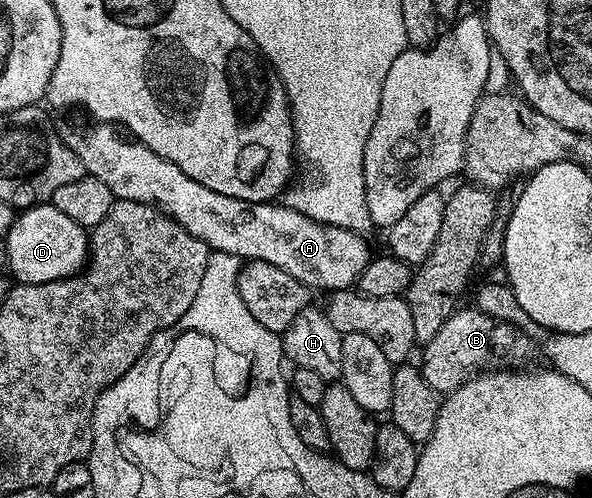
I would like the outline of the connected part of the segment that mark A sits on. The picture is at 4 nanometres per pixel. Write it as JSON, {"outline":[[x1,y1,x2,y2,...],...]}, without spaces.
{"outline":[[100,122,92,127,96,128,81,136,76,132,66,136,68,147,83,162,85,173,98,178,98,182,106,182,117,200,147,201,161,208,190,234,206,242,209,249,229,252,244,262,270,262,270,266,278,266,278,270,298,278,309,290,325,288,328,294,351,289,369,262,370,251,364,241,367,239,361,233,319,224,280,202,251,204,242,198,218,194,210,186,194,182,174,162,154,154,154,150,135,139,120,140,116,133,119,131,111,123]]}

